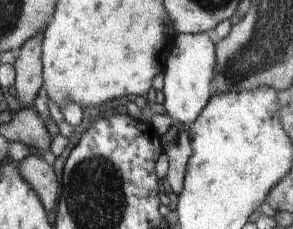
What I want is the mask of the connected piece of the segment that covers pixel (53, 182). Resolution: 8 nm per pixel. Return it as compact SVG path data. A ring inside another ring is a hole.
M33 154L16 163L16 166L23 179L31 184L32 189L39 196L47 213L53 211L57 207L62 188L53 166Z

